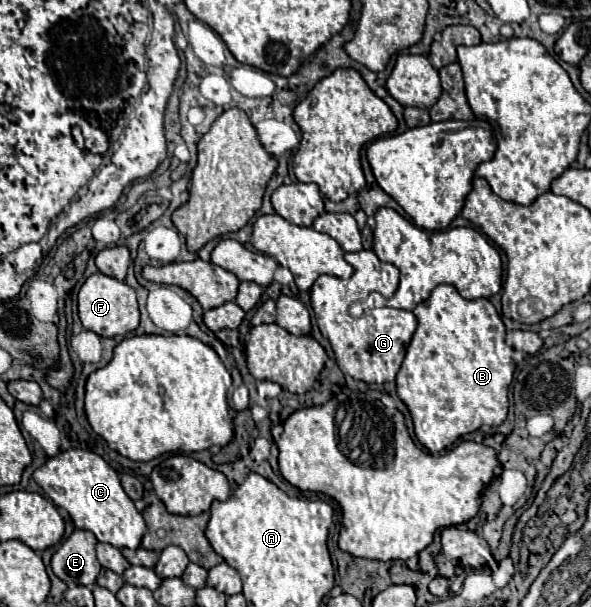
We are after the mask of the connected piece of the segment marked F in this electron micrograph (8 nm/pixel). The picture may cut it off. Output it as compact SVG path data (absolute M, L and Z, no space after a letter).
M102 273L90 275L78 293L78 315L80 315L82 325L100 337L126 335L130 331L134 331L140 323L136 291L130 285L126 285L114 277L108 277Z

